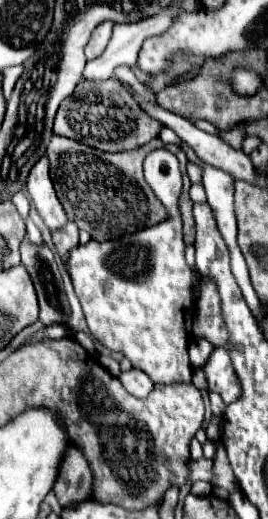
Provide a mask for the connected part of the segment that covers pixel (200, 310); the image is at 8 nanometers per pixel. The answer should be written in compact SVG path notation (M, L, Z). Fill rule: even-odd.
M202 279L200 285L200 299L196 303L196 319L194 319L194 333L200 333L212 343L212 347L226 347L230 341L226 323L222 319L222 307L218 299L218 289L210 279Z

